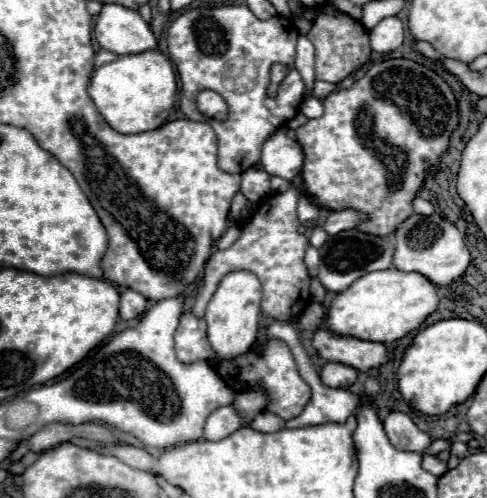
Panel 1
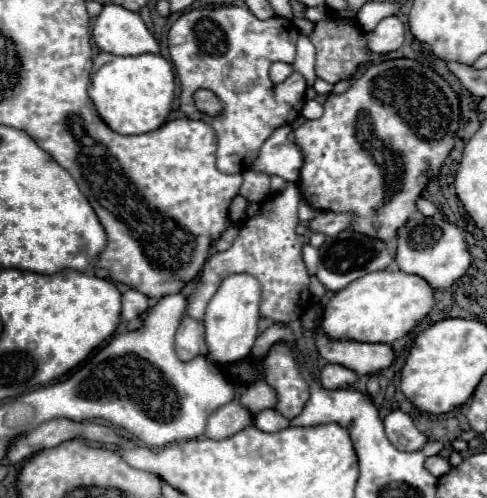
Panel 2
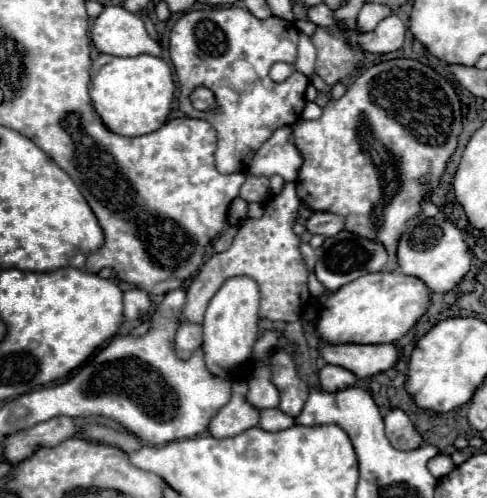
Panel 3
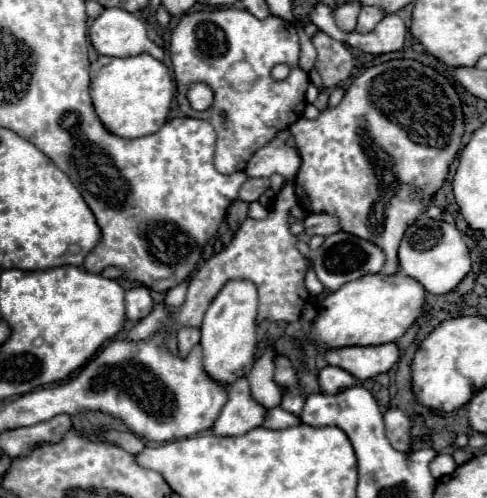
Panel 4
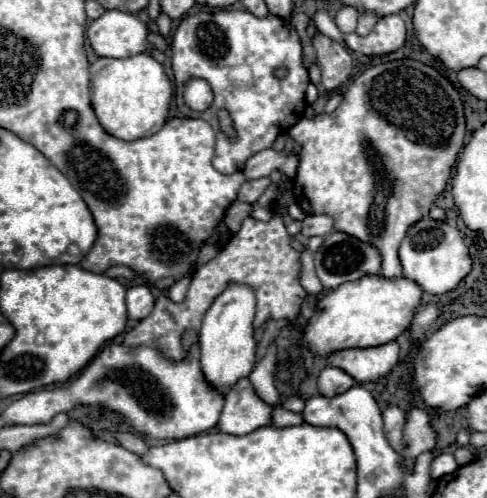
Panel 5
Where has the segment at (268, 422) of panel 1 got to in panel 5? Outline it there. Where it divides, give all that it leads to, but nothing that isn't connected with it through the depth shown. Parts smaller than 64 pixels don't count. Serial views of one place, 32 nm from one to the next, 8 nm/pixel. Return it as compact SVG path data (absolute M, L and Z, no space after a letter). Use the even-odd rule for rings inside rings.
M280 406L274 408L274 414L272 414L272 426L284 428L284 426L296 426L296 424L304 424L304 416L302 416L302 414L288 412L288 410L280 408Z

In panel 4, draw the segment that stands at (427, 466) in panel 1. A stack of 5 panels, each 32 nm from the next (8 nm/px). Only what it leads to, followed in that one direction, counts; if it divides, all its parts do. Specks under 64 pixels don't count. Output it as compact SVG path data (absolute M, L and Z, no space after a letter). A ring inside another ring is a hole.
M438 454L434 460L432 460L432 464L430 464L430 472L432 472L432 476L438 480L438 478L442 478L442 476L448 476L448 474L452 474L454 470L456 470L456 462L454 462L454 458L450 456L450 454Z

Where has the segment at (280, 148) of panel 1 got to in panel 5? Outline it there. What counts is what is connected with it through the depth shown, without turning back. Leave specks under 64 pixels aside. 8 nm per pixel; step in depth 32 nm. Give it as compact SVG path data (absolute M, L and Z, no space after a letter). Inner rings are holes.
M272 148L258 152L254 156L250 156L244 164L244 176L246 180L258 180L262 176L270 176L272 170L280 170L284 174L288 174L290 178L294 178L298 168L298 156L294 154L286 154L286 152L276 152Z

